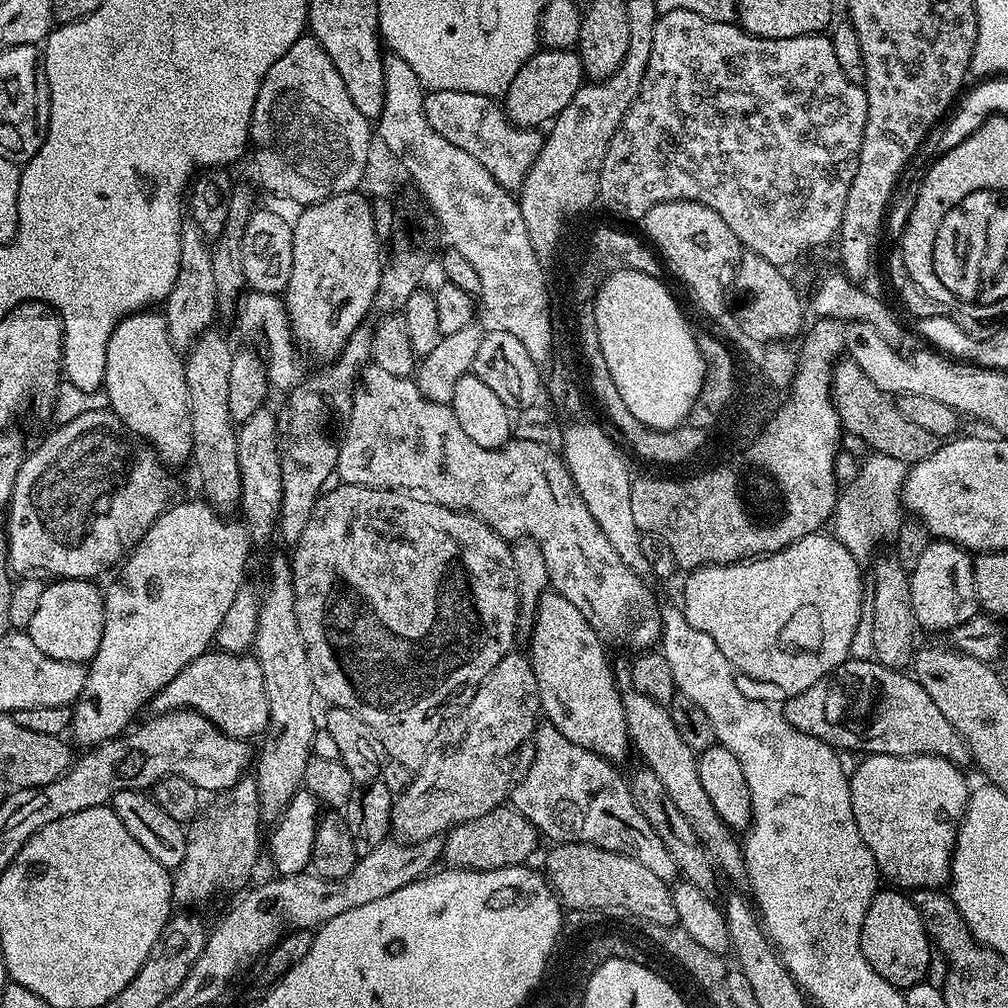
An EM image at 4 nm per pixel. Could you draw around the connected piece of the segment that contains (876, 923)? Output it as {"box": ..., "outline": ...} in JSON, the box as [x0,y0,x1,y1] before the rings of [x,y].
{"box":[860,891,934,990],"outline":[[[877,891],[876,897],[864,915],[860,945],[862,954],[866,954],[866,962],[886,978],[895,988],[906,990],[910,986],[921,983],[928,972],[928,963],[934,956],[934,948],[928,939],[928,932],[922,926],[922,918],[912,905],[911,899],[903,891]]]}

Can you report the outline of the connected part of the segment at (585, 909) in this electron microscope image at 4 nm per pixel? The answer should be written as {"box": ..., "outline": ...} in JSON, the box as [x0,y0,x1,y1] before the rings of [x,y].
{"box":[542,844,676,926],"outline":[[[556,844],[553,849],[542,868],[565,909],[589,914],[595,907],[619,906],[657,920],[661,926],[676,924],[669,881],[658,878],[658,874],[642,866],[642,862],[634,862],[634,858],[626,858],[621,852],[602,850],[593,844]]]}

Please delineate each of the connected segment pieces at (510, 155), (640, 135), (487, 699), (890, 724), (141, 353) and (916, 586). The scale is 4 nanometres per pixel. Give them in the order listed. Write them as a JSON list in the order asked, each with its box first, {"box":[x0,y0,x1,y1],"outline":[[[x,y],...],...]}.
[{"box":[424,90,544,190],"outline":[[[458,90],[429,91],[424,97],[424,113],[426,122],[430,122],[446,142],[454,142],[454,146],[466,150],[470,158],[478,158],[478,162],[490,170],[490,178],[494,178],[498,186],[518,190],[544,146],[544,136],[534,128],[519,128],[507,111],[496,104],[499,103],[493,97],[482,94]]]},{"box":[599,10,866,266],"outline":[[[670,10],[657,19],[654,26],[654,47],[650,50],[650,66],[646,66],[646,78],[642,78],[642,90],[638,98],[626,110],[622,126],[614,134],[604,159],[604,172],[600,175],[599,203],[628,220],[639,221],[658,202],[671,200],[696,200],[702,206],[710,206],[722,217],[722,222],[734,230],[734,238],[747,251],[760,255],[779,266],[792,264],[803,252],[820,248],[840,231],[842,210],[846,210],[846,194],[850,194],[850,182],[854,182],[854,170],[858,170],[862,134],[866,130],[866,94],[861,85],[850,82],[838,66],[834,46],[827,35],[799,36],[798,38],[762,38],[744,31],[739,23],[714,22],[702,18],[702,14],[690,14],[690,10]]]},{"box":[391,651,541,842],"outline":[[[510,651],[501,658],[498,666],[494,666],[494,670],[490,670],[490,674],[486,674],[486,678],[482,678],[474,698],[470,698],[470,702],[447,721],[438,743],[428,749],[422,766],[415,769],[406,791],[395,797],[391,831],[397,837],[409,836],[407,839],[412,842],[430,840],[447,833],[457,824],[482,818],[482,814],[490,814],[490,810],[501,807],[510,796],[510,779],[504,767],[527,740],[529,743],[533,739],[541,716],[538,682],[529,657],[523,651]]]},{"box":[783,658,970,766],"outline":[[[874,658],[843,660],[829,676],[824,676],[808,690],[787,697],[783,702],[784,717],[794,730],[802,730],[802,734],[810,734],[837,750],[845,748],[848,752],[873,756],[941,756],[957,766],[967,765],[970,760],[966,742],[958,730],[946,722],[942,710],[934,706],[930,694],[922,690],[918,681],[907,671],[887,668]]]},{"box":[102,310,191,465],"outline":[[[145,310],[127,316],[121,320],[114,334],[110,334],[102,391],[108,395],[108,408],[127,426],[129,432],[151,444],[165,465],[180,464],[191,457],[190,390],[186,390],[184,360],[173,344],[168,326],[159,311]]]},{"box":[908,539,978,634],"outline":[[[933,539],[922,551],[918,564],[908,577],[910,602],[916,623],[921,629],[929,628],[932,632],[948,634],[978,615],[972,562],[973,557],[965,549],[951,544],[949,540]]]}]

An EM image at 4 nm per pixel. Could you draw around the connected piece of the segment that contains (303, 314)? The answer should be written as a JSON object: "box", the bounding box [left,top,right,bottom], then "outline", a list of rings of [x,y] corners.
{"box":[282,190,382,356],"outline":[[[360,190],[343,192],[328,200],[320,200],[317,204],[307,205],[301,211],[304,213],[292,224],[292,269],[282,299],[295,343],[301,349],[309,348],[316,356],[339,356],[349,334],[349,329],[344,328],[344,316],[364,318],[374,308],[382,267],[382,241],[374,234],[372,200],[362,193]]]}

